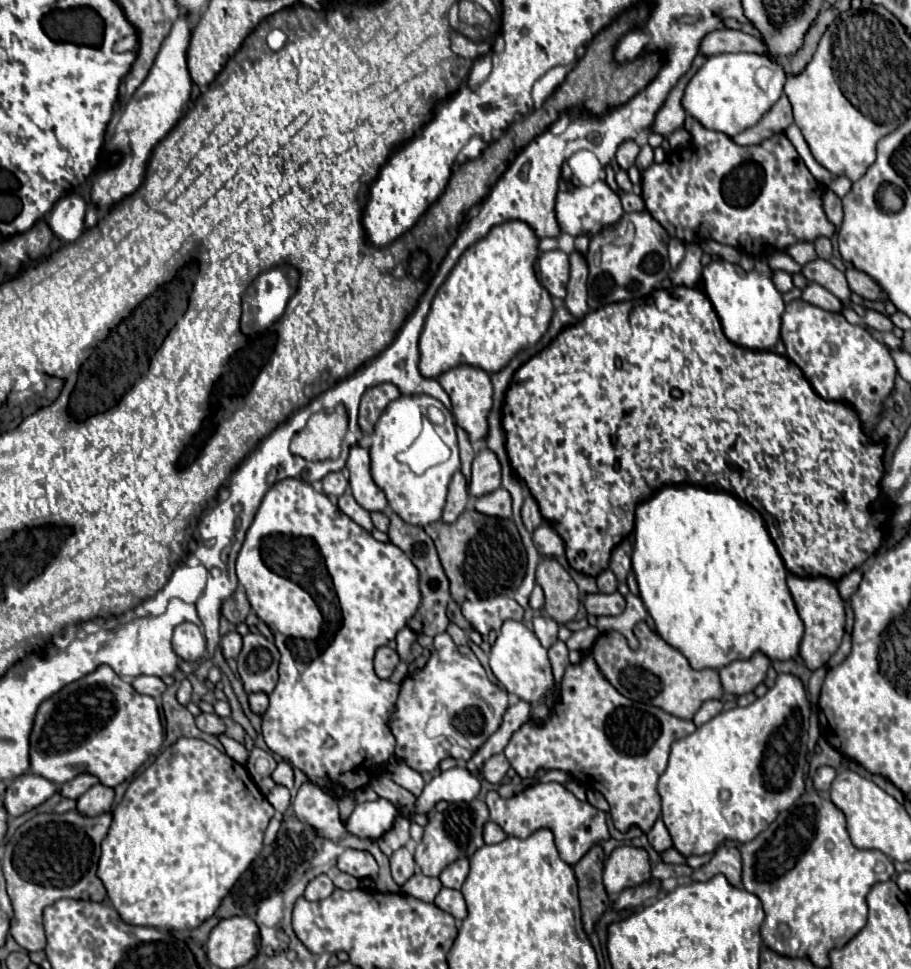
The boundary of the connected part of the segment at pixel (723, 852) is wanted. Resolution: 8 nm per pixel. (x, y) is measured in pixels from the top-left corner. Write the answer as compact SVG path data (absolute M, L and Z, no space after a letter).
M720 846L716 850L716 854L710 858L710 862L706 862L704 866L700 866L698 870L692 872L692 880L706 882L706 880L710 880L716 874L724 874L726 880L732 886L742 888L742 880L740 880L742 858L740 858L738 848L734 848L734 846Z

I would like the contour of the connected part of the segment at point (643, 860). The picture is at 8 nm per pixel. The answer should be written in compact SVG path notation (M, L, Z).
M620 846L606 860L604 886L610 896L616 896L624 888L632 888L648 880L650 880L650 860L642 848Z

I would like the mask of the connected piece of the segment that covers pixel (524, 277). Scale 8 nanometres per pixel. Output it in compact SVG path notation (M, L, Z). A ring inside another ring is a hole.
M518 220L494 226L460 256L436 292L418 340L418 370L424 378L438 378L460 364L476 366L488 374L500 372L520 350L534 346L544 336L554 304L536 280L536 258L538 238Z

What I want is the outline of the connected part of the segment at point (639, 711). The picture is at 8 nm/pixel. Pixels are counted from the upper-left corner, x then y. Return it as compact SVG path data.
M582 650L578 664L566 668L560 698L552 706L552 714L544 724L526 722L508 742L504 754L510 766L518 772L520 778L534 776L540 768L544 770L564 770L574 778L574 782L602 792L610 804L610 816L614 826L620 832L628 832L632 826L638 826L642 832L648 832L656 818L660 816L660 796L656 792L656 782L666 770L670 746L674 740L684 738L696 730L694 722L674 718L672 714L656 708L652 704L632 702L624 698L598 670L590 650Z

